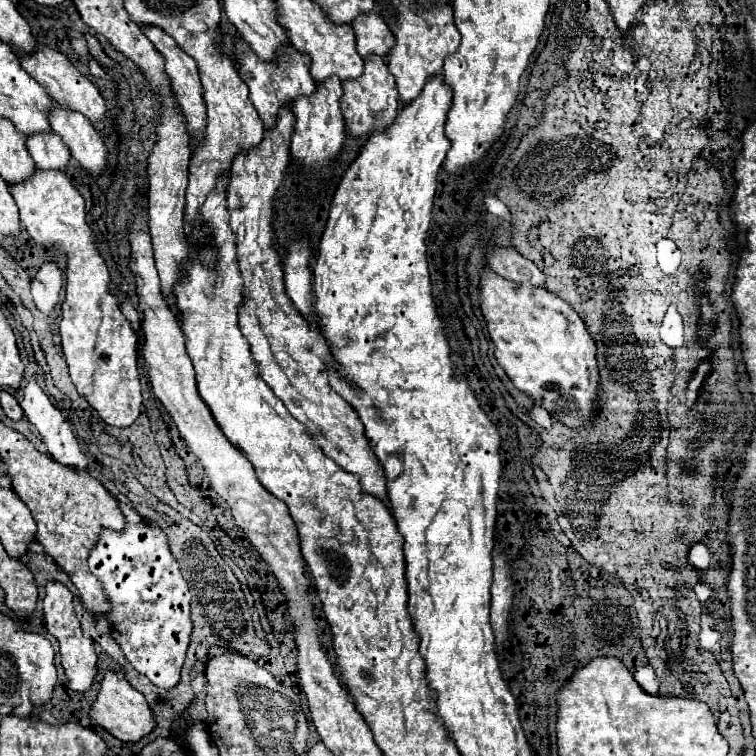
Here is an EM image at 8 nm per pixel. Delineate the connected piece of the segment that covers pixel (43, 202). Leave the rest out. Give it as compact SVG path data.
M34 170L28 180L10 184L20 208L20 222L38 244L58 246L66 252L66 298L62 304L62 350L68 362L70 378L80 396L98 412L98 416L116 428L128 428L140 414L142 392L138 378L138 338L130 322L118 308L118 300L108 292L110 274L98 254L92 230L86 224L84 198L60 170Z

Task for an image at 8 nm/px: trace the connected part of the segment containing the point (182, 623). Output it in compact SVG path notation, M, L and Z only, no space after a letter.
M144 522L142 526L126 524L124 532L104 532L100 536L96 548L90 552L88 558L90 572L100 578L108 600L112 604L112 612L108 614L112 638L120 644L128 662L142 672L154 686L170 690L180 680L180 670L186 658L186 650L190 644L192 620L190 620L190 592L186 580L180 576L180 568L170 554L166 536L152 528L152 524Z

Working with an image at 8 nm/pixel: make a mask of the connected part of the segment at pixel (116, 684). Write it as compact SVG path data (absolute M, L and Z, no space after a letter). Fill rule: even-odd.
M106 672L100 692L98 692L98 698L90 710L90 716L96 724L104 726L114 738L118 738L122 742L138 742L138 740L146 738L156 726L154 714L148 706L146 698L136 688L132 688L128 684L128 680L118 678L116 672Z

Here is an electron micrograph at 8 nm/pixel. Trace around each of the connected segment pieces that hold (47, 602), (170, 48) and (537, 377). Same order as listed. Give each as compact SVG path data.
M48 582L46 586L46 598L44 598L44 620L46 620L46 628L48 632L58 640L60 644L60 662L62 668L66 672L68 678L68 688L76 690L76 692L86 692L90 690L94 678L96 678L96 652L94 652L94 642L88 640L82 634L80 622L74 614L74 606L72 606L72 592L60 584L60 582Z
M144 28L144 34L156 46L156 50L166 58L166 74L170 76L170 82L174 86L174 96L180 104L180 110L186 114L188 132L192 136L190 146L194 148L202 140L202 134L204 134L204 102L202 102L202 84L200 84L200 78L198 78L196 62L182 48L178 48L174 44L174 40L166 32L162 32L160 28Z
M488 266L480 270L480 310L488 326L490 340L494 342L494 354L498 364L510 376L512 384L526 392L532 400L540 402L550 416L566 424L568 428L582 428L594 416L594 396L598 384L596 344L586 332L586 324L574 312L574 308L560 300L556 294L540 286L520 286L498 276Z

